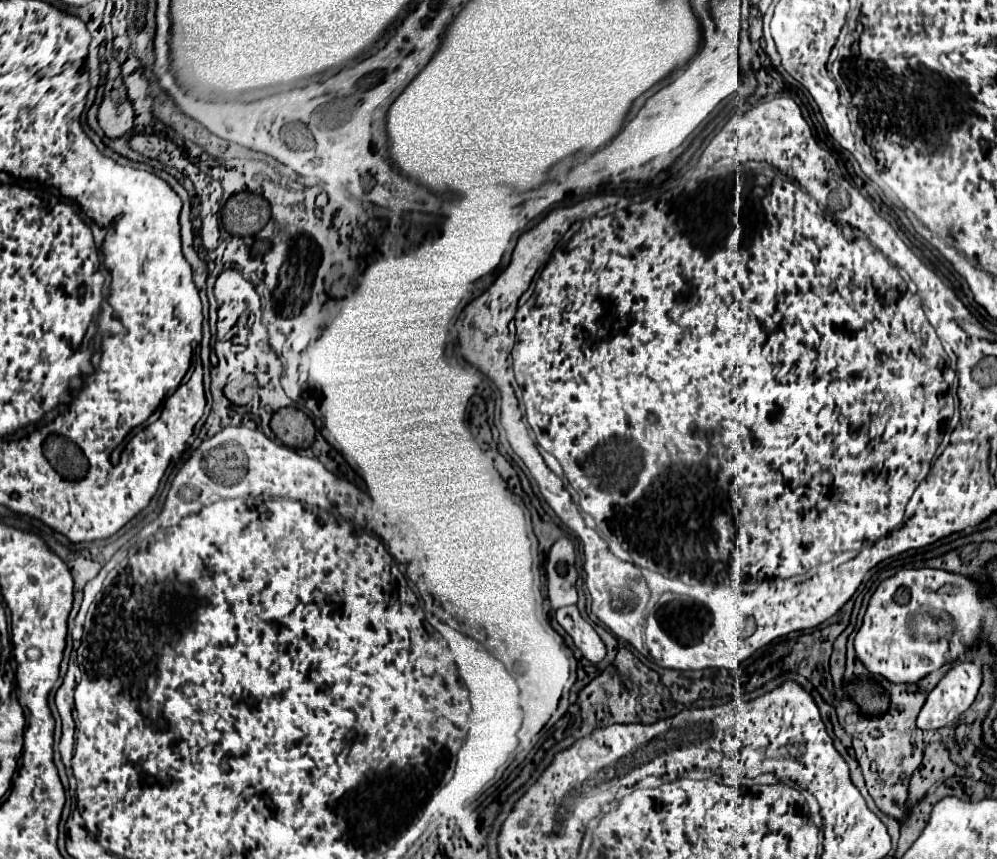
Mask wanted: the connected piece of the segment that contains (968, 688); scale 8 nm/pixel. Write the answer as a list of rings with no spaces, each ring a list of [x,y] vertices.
[[[959,663],[937,683],[917,715],[919,729],[941,729],[955,721],[969,705],[981,685],[981,667]]]

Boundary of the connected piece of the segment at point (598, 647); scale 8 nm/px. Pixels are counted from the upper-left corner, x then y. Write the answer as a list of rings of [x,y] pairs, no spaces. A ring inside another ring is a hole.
[[[577,605],[561,607],[555,615],[557,623],[567,631],[567,635],[573,639],[575,647],[583,653],[585,659],[591,663],[599,663],[605,657],[605,645],[595,633],[595,629],[579,615]]]

